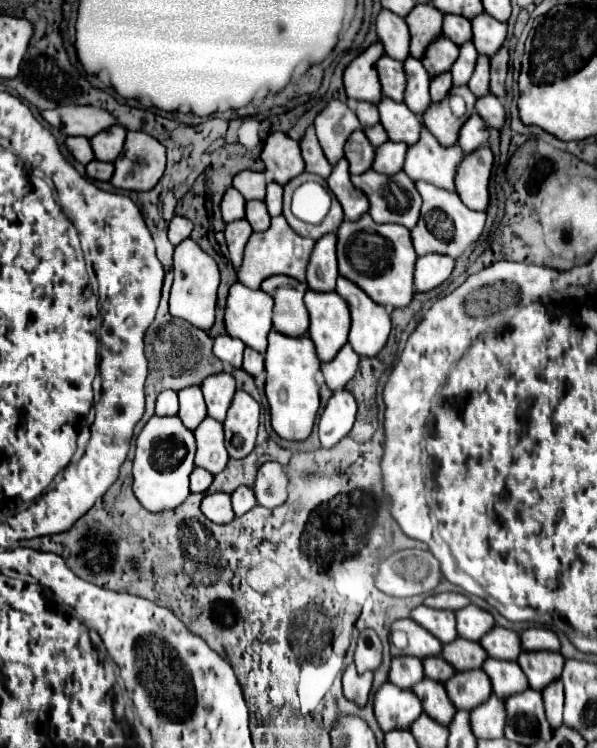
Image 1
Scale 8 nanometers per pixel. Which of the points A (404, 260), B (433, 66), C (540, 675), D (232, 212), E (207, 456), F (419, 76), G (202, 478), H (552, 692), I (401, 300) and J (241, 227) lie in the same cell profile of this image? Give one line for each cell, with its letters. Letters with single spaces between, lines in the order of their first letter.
A I
B
C
D
E
F
G
H
J

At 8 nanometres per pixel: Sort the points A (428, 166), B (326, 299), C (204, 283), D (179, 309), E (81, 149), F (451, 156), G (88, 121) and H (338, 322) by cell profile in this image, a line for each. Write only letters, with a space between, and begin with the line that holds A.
A F
B H
C D
E
G

